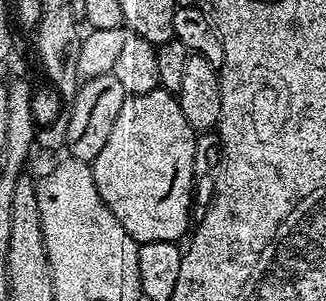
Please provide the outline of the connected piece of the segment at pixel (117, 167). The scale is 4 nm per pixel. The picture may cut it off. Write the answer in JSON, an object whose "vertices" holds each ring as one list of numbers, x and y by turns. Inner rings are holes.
{"vertices":[[158,87,143,95,126,96,123,111,119,111,119,119,115,119,115,127,111,127,107,144,91,164,95,187,99,187,103,203,107,203,111,215,123,223,123,231,127,231,127,235,131,235,134,241,180,242,190,232,189,208,195,205,193,164,196,142,195,130,187,123,174,94]]}

